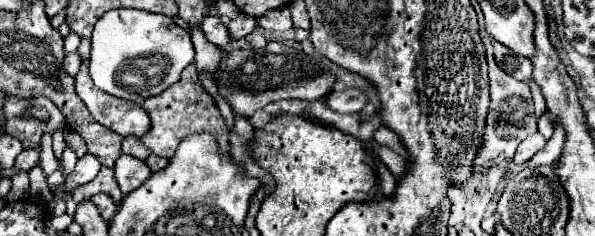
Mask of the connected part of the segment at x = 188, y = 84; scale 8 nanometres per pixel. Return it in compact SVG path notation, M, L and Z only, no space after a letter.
M194 65L186 67L186 71L182 71L182 79L178 83L174 83L174 87L168 87L160 95L146 99L142 103L142 109L150 115L150 121L152 121L148 133L142 137L142 143L146 143L146 147L150 147L150 151L160 157L170 159L176 153L176 147L184 137L188 137L192 133L200 133L200 131L210 131L214 137L218 137L222 151L230 149L226 119L220 115L214 99L204 89L204 83L200 81Z

